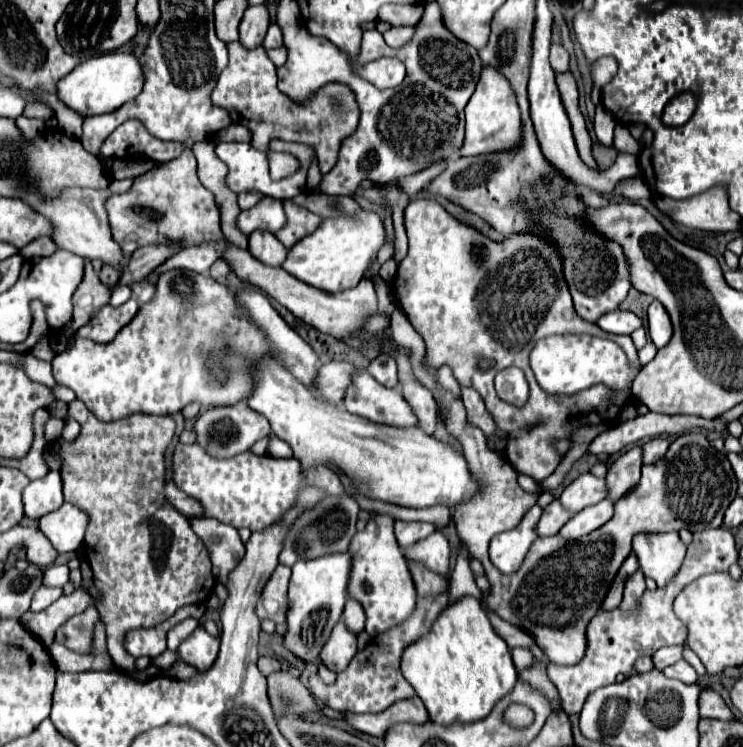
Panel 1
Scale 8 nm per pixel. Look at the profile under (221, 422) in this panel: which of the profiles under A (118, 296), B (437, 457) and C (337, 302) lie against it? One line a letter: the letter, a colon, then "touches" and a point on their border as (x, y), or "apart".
A: apart
B: touches (259, 413)
C: apart

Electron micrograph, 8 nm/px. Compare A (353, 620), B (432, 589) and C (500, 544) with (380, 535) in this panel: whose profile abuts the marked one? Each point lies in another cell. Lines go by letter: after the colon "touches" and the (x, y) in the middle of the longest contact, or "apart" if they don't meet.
A: touches (362, 609)
B: touches (411, 577)
C: apart

